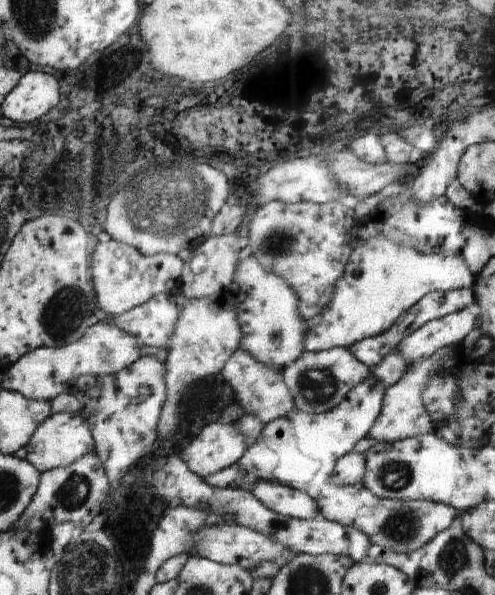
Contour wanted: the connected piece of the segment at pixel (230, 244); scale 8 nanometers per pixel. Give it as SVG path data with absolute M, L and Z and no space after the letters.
M237 233L211 236L201 247L195 248L192 257L182 266L179 291L187 299L200 299L208 296L217 297L227 295L227 288L233 282L234 270L238 263L239 250L245 248L247 239L240 238Z

